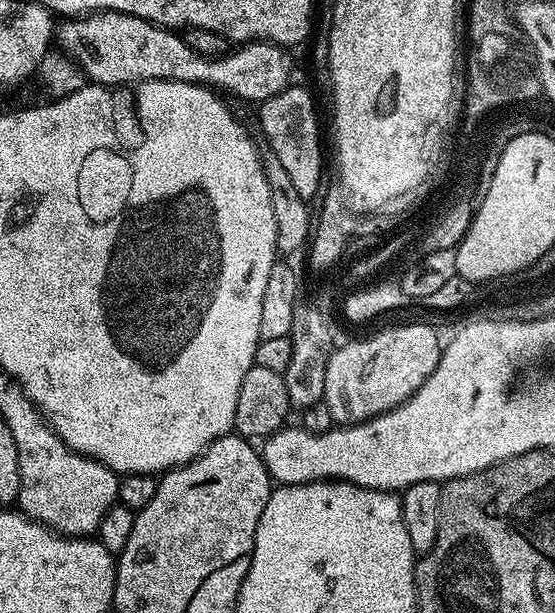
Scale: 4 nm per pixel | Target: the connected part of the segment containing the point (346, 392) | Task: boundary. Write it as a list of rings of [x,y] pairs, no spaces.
[[[418,322],[382,330],[359,342],[341,343],[328,360],[328,372],[324,372],[324,400],[335,423],[366,422],[407,402],[436,368],[442,347],[437,332]]]

